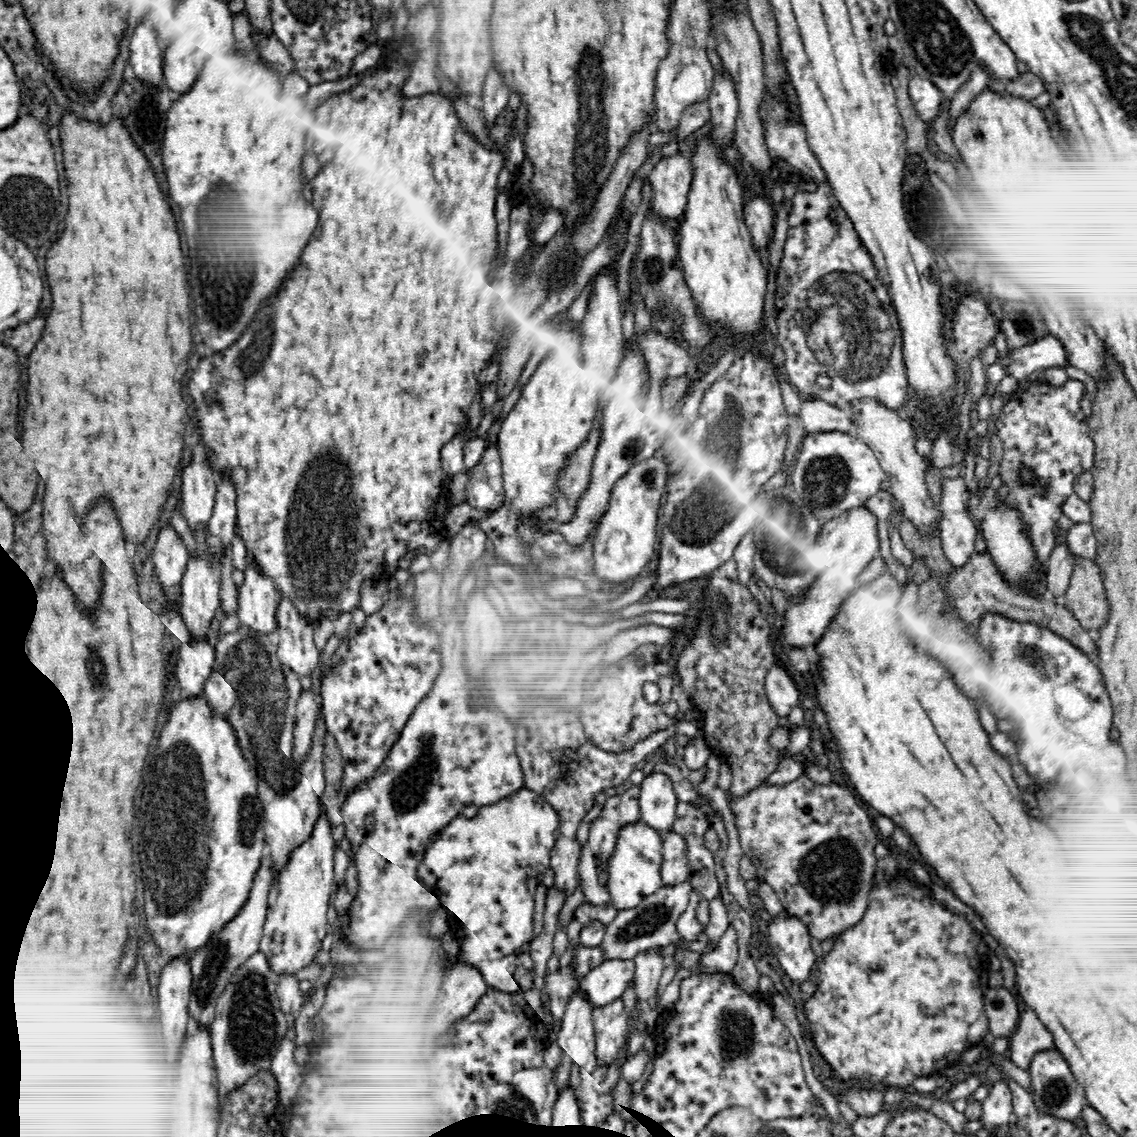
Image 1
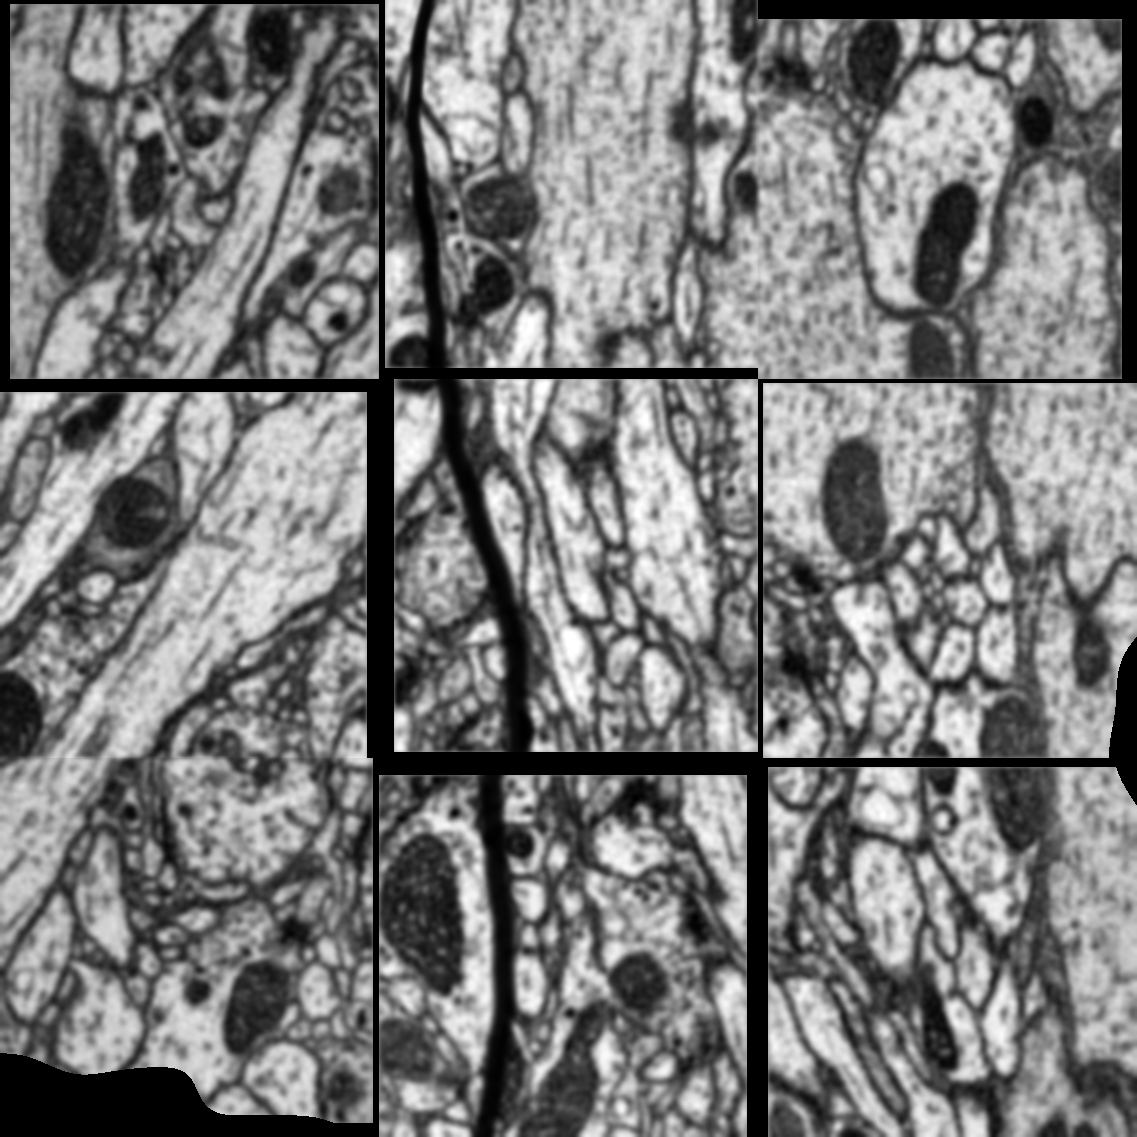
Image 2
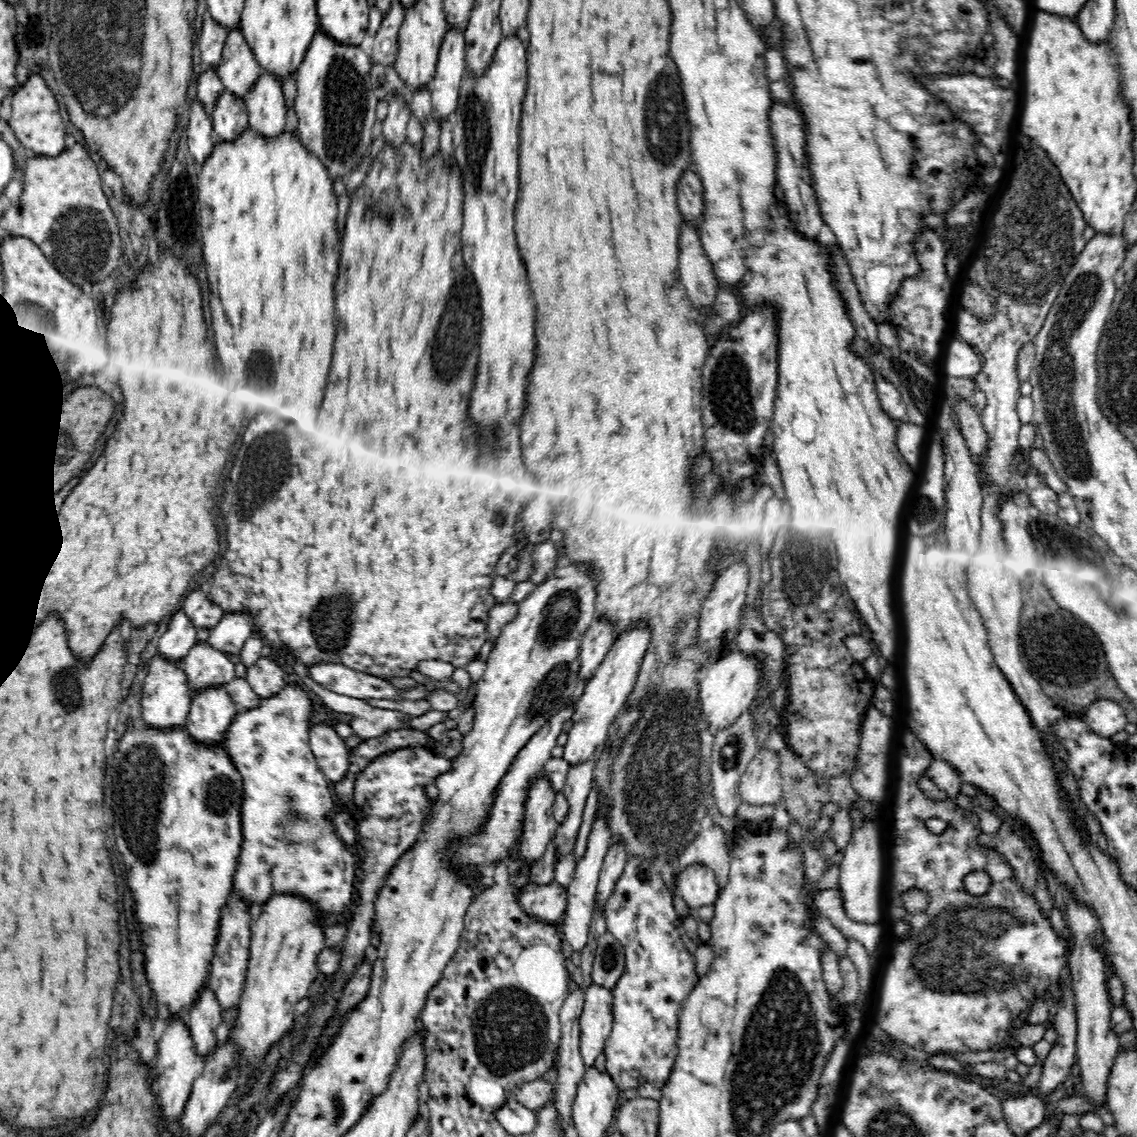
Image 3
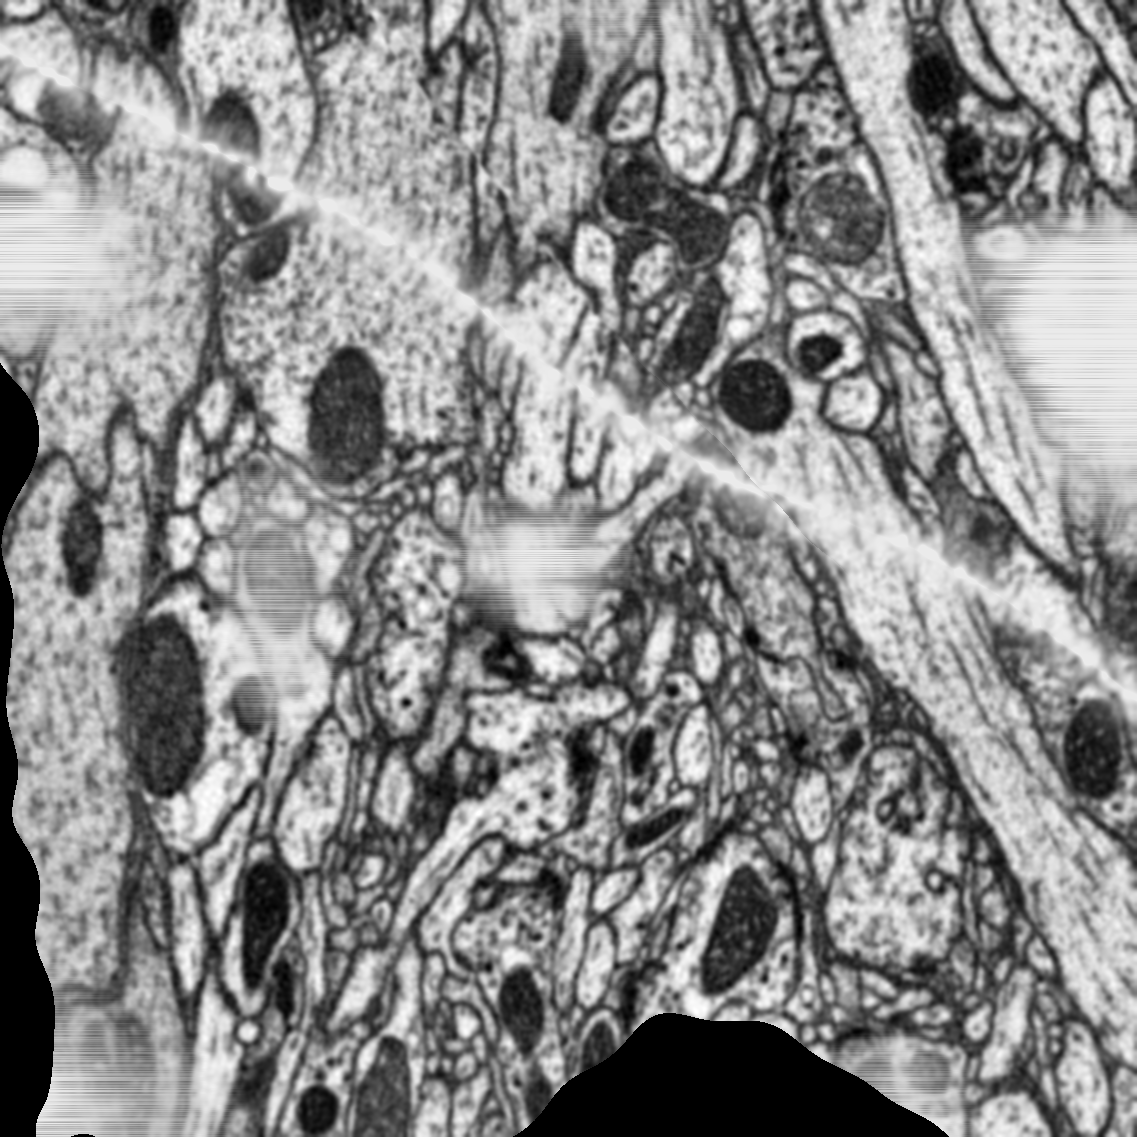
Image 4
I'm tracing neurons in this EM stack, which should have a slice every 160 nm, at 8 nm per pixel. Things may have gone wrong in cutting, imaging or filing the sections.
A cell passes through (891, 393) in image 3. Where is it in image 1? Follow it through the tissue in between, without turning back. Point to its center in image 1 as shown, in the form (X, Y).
(819, 417)

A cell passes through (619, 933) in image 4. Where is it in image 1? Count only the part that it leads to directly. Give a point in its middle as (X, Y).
(610, 1023)

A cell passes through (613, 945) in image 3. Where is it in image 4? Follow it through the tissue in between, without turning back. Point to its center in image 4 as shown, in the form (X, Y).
(633, 846)

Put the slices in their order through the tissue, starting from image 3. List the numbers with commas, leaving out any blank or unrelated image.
3, 2, 4, 1

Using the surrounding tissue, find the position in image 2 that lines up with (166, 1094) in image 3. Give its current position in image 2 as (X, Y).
(1010, 1085)

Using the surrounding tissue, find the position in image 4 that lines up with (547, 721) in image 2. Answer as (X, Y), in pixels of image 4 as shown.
(636, 744)

